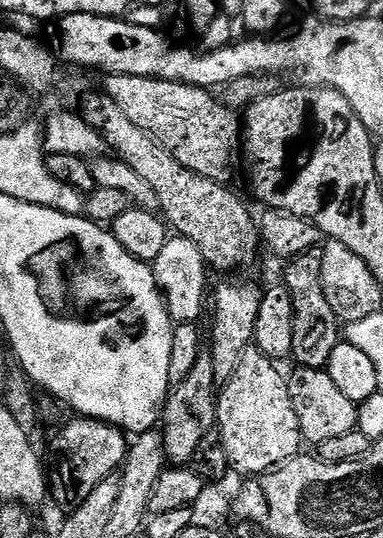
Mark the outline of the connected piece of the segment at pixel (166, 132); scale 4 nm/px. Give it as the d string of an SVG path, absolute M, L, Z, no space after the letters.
M108 76L103 91L134 122L146 130L174 159L182 162L186 170L202 174L214 182L231 185L232 155L237 155L242 140L242 120L233 109L224 105L209 89L195 88L182 82L134 78L133 76Z

